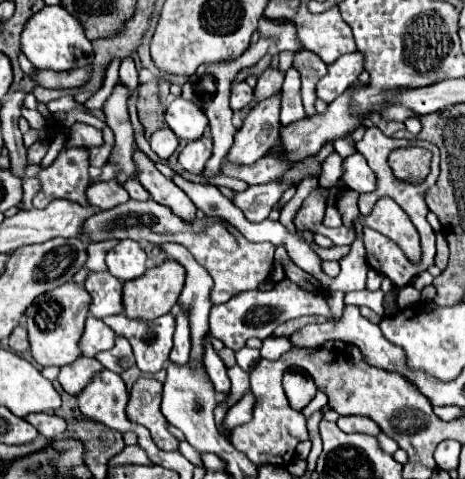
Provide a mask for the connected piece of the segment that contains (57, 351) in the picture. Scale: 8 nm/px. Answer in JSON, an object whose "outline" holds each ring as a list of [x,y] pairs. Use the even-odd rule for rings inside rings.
{"outline":[[[67,282],[33,300],[25,316],[27,316],[31,354],[41,366],[65,366],[79,358],[77,342],[83,334],[83,324],[89,314],[89,304],[91,304],[89,292],[75,282]]]}

